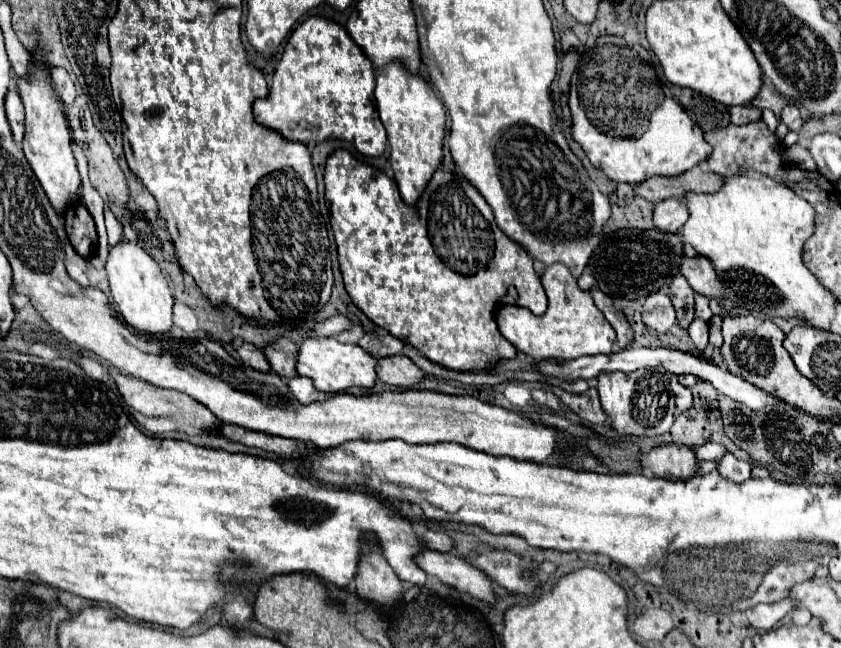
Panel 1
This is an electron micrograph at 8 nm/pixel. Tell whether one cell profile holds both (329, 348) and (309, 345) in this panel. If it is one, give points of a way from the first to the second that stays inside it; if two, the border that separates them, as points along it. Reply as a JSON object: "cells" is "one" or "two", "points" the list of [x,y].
{"cells":"one","points":[[319,347]]}

